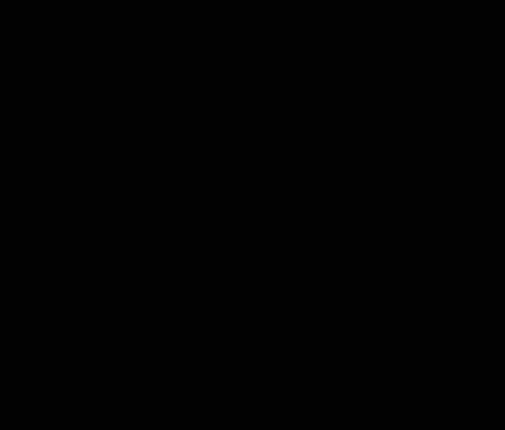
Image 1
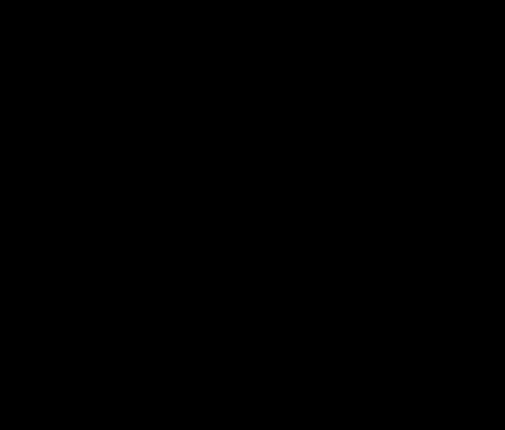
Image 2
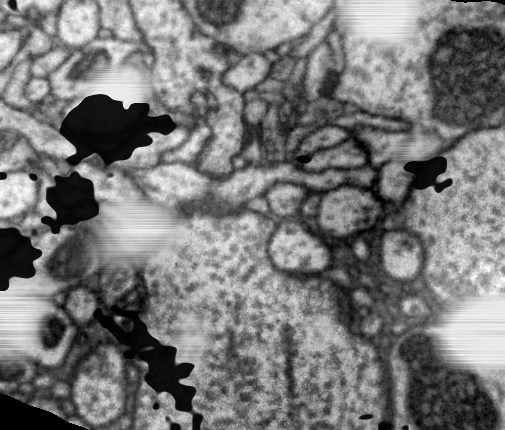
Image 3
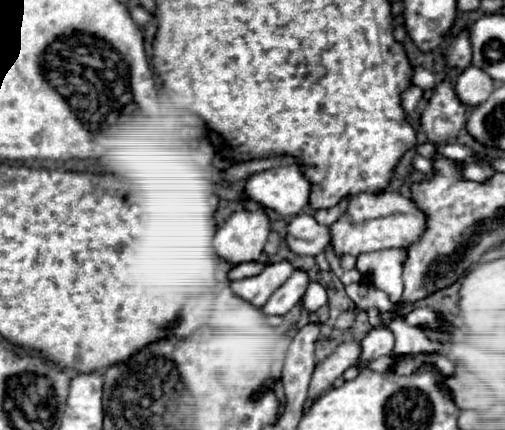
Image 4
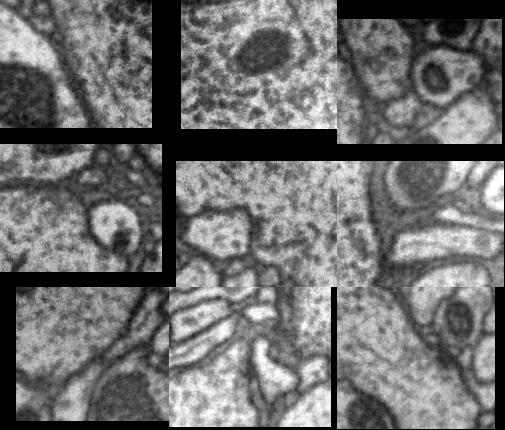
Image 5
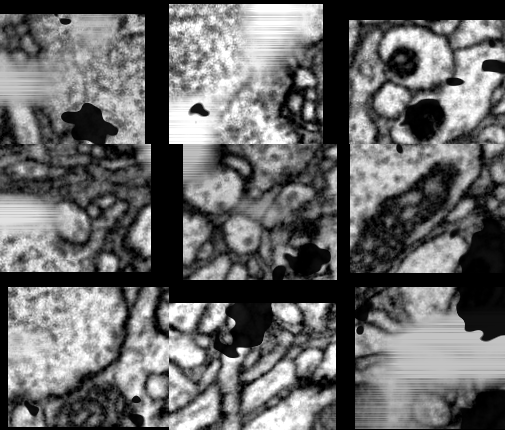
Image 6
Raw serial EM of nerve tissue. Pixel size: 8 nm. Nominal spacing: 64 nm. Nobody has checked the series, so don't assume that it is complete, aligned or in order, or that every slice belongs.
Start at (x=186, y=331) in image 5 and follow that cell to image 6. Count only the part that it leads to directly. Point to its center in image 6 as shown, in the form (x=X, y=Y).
(x=183, y=314)

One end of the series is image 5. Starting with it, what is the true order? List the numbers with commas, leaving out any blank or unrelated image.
5, 3, 4, 6

